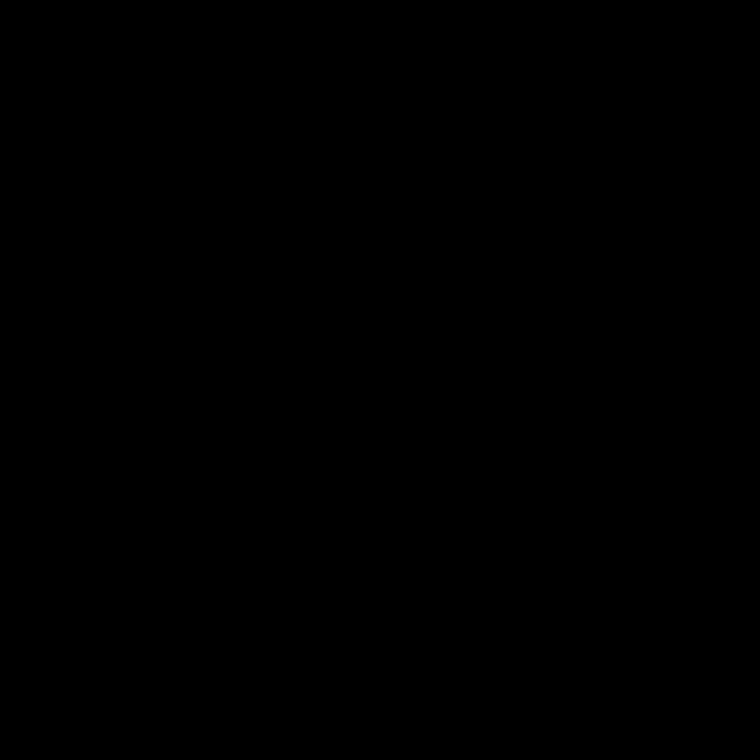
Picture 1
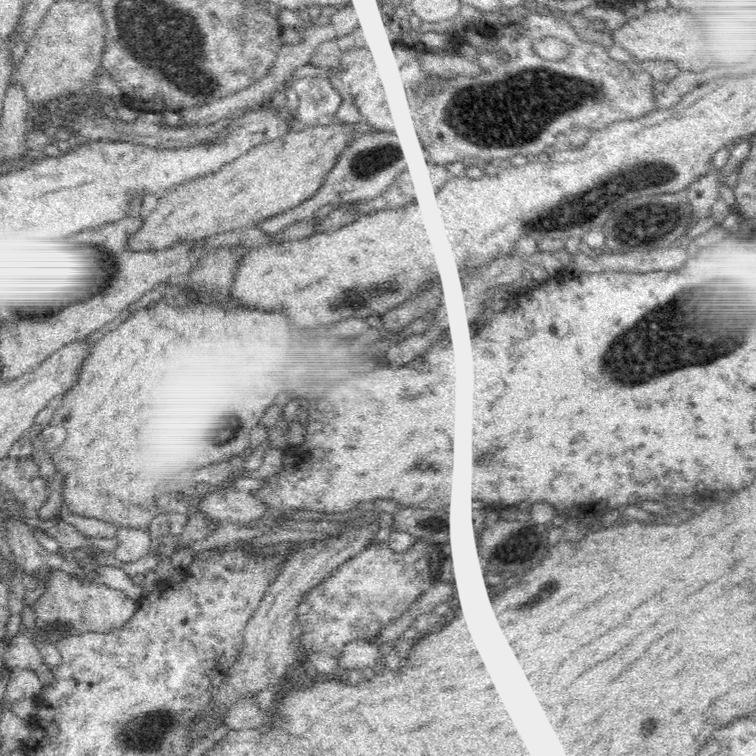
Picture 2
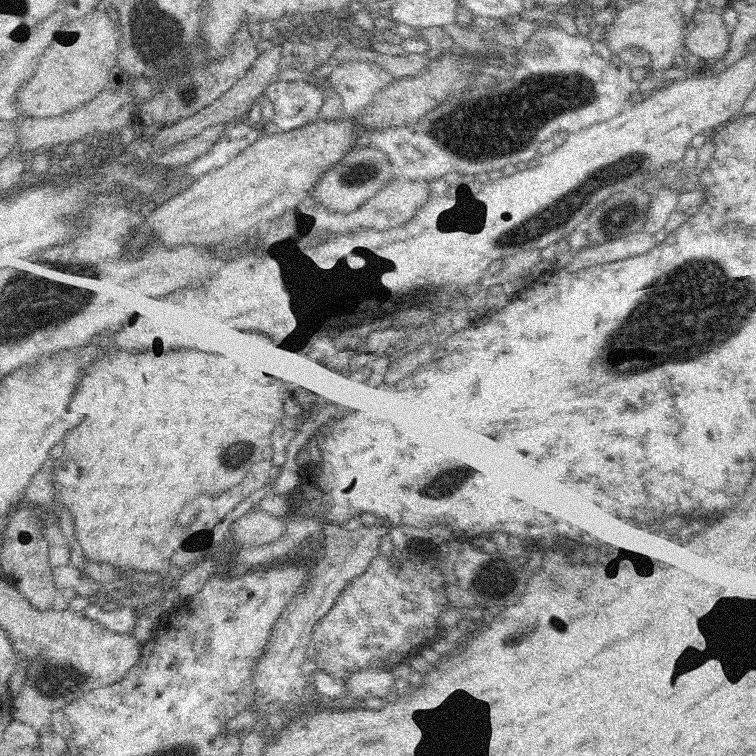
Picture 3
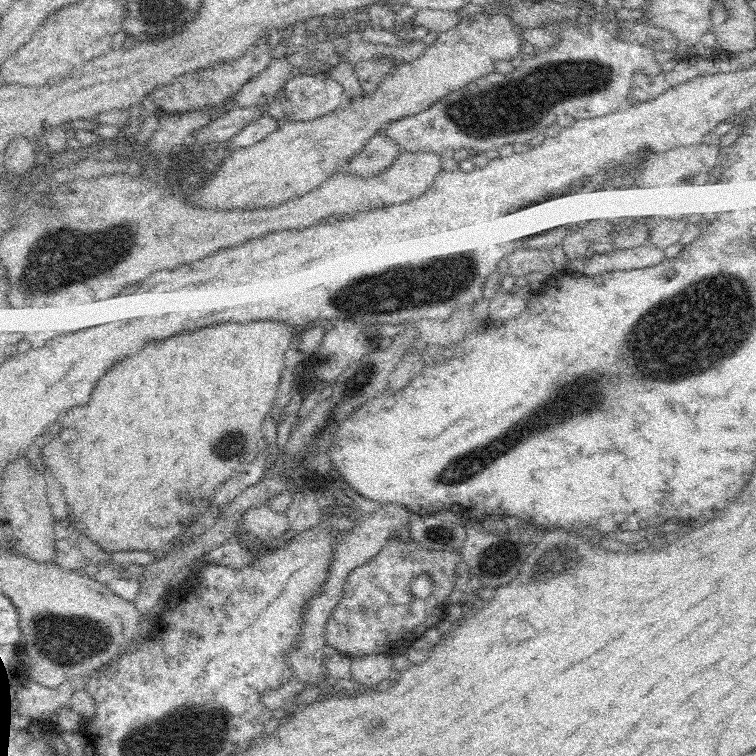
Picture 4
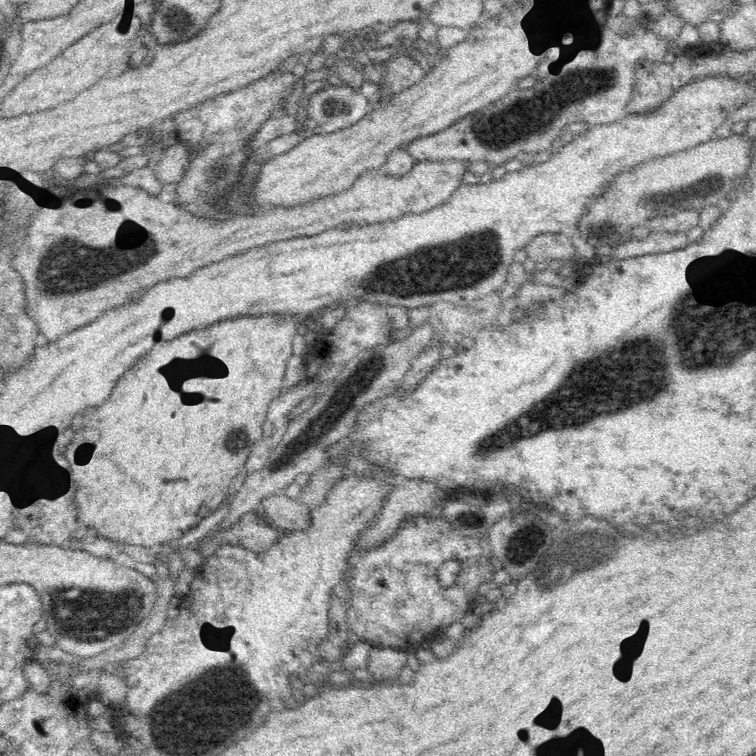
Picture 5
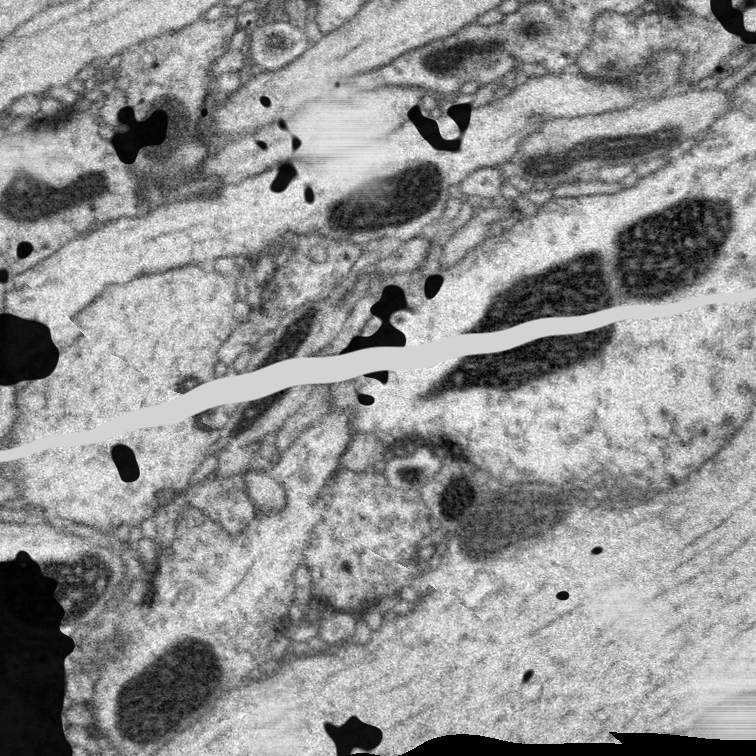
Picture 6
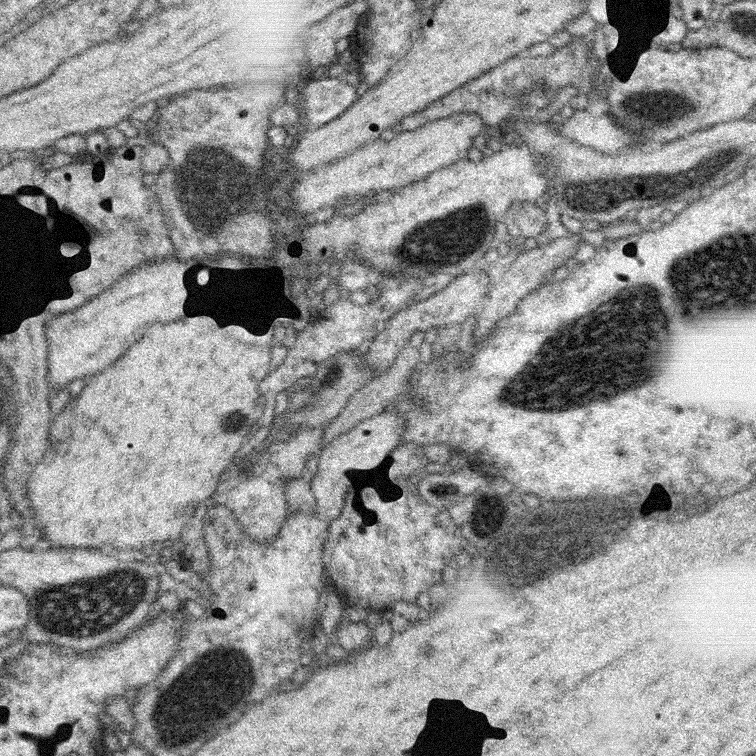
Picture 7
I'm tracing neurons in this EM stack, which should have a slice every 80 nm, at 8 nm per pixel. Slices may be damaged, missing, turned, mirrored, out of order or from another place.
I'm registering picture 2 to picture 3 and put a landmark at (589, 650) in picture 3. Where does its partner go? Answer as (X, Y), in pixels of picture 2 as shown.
(601, 606)

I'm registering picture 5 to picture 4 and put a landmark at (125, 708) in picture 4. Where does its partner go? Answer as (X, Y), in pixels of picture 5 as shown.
(148, 682)

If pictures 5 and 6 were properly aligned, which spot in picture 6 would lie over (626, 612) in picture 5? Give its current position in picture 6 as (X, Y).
(565, 581)

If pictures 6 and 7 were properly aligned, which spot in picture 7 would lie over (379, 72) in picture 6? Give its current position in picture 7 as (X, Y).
(426, 111)

